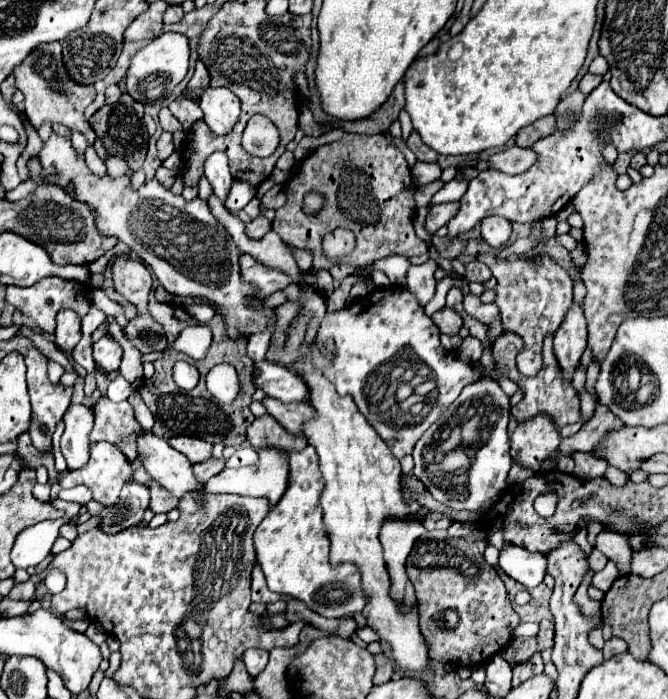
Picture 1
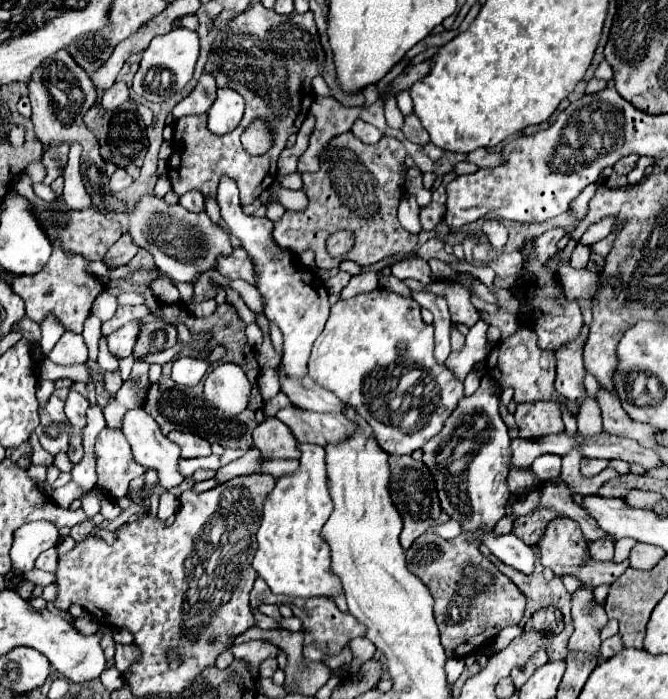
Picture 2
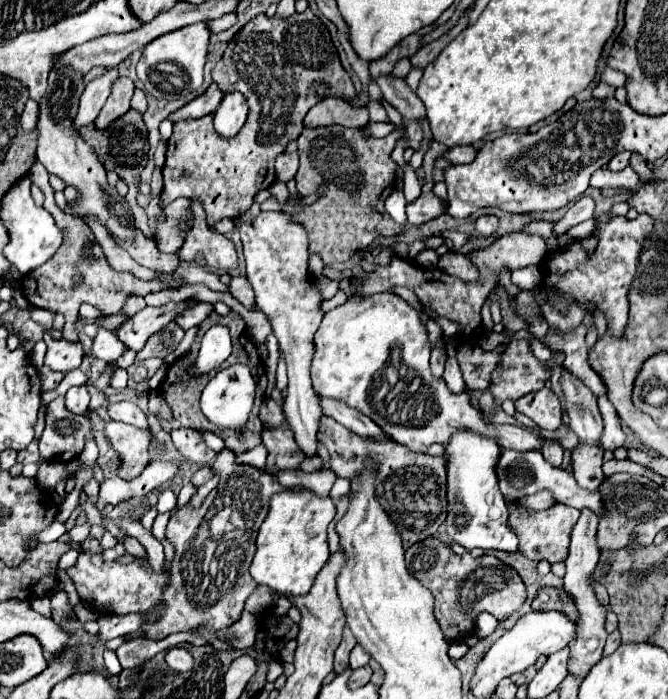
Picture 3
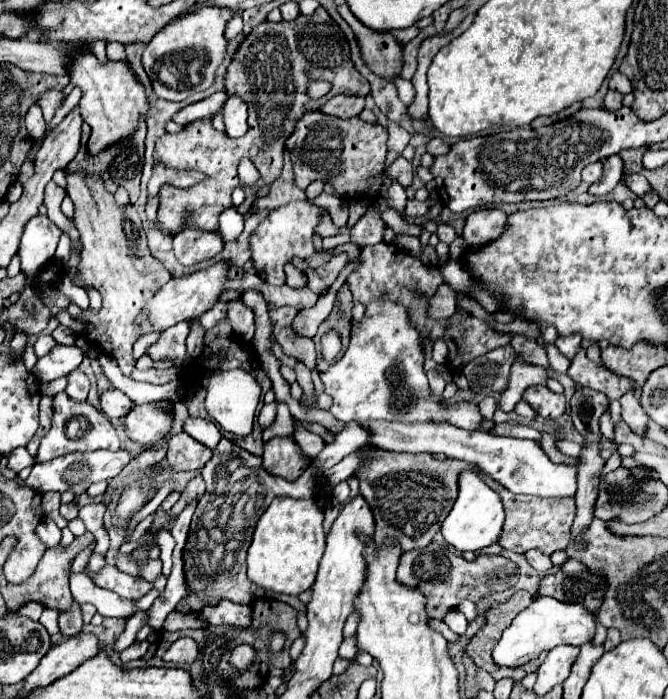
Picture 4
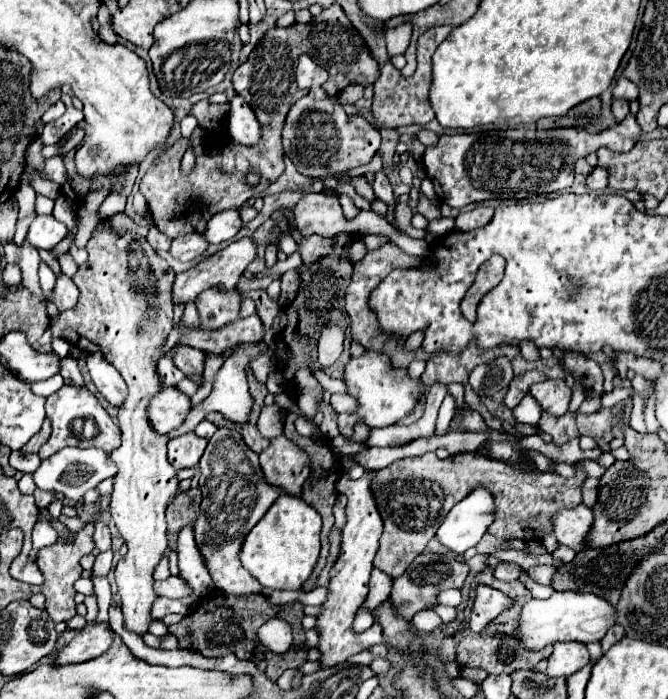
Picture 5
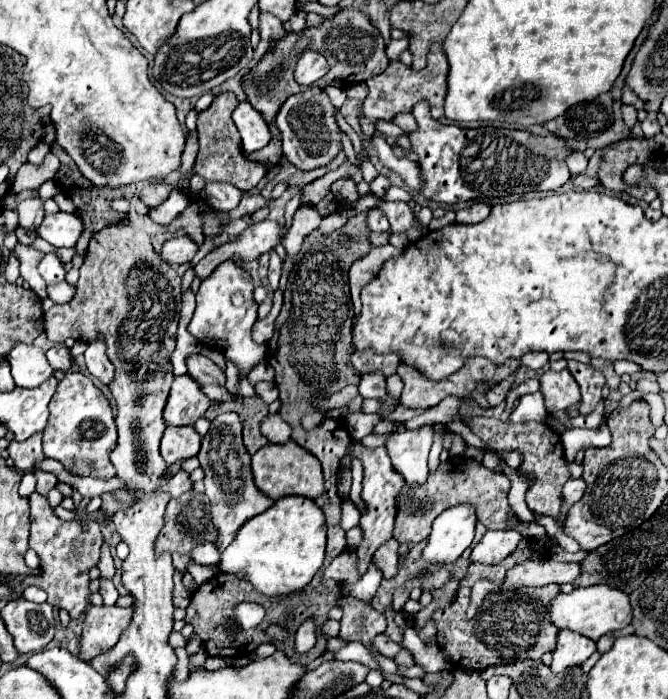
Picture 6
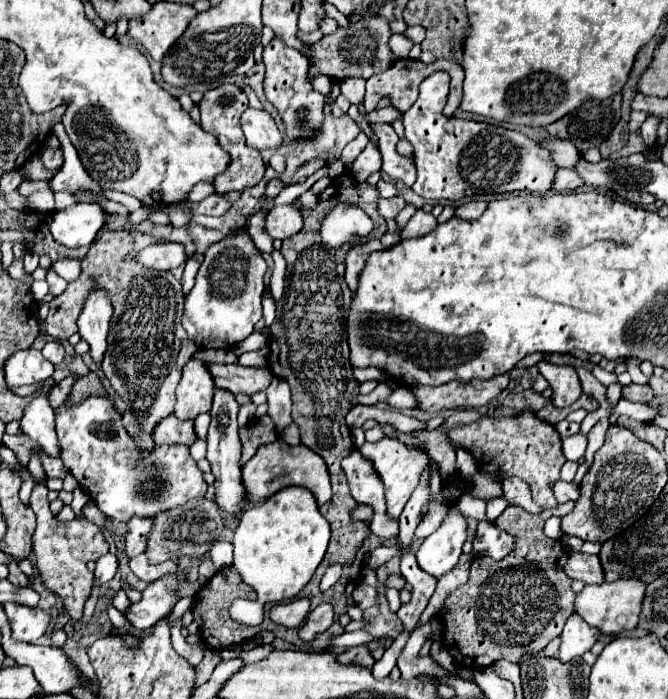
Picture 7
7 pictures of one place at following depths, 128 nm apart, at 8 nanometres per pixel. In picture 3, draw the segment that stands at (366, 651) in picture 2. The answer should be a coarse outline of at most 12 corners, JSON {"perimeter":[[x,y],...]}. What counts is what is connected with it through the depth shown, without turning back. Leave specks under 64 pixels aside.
{"perimeter":[[360,644],[350,654],[350,666],[362,668],[370,660]]}

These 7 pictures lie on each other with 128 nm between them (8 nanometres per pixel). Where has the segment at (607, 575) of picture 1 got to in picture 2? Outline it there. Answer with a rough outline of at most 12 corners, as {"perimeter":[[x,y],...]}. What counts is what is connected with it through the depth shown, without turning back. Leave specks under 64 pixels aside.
{"perimeter":[[620,538],[616,542],[614,562],[624,562],[630,548],[636,544],[632,538]]}

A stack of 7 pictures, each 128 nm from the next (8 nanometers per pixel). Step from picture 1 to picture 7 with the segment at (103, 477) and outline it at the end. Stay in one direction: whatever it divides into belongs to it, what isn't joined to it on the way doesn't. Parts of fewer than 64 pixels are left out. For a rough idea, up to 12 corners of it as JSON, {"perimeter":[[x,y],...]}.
{"perimeter":[[200,360],[184,366],[174,416],[210,412],[214,384]]}

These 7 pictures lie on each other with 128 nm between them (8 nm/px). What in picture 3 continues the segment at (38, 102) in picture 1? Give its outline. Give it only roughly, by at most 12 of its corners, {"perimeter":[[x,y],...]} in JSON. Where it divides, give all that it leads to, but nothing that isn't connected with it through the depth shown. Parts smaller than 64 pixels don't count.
{"perimeter":[[56,64],[38,114],[38,162],[82,192],[70,204],[130,240],[126,198],[74,128],[84,74]]}

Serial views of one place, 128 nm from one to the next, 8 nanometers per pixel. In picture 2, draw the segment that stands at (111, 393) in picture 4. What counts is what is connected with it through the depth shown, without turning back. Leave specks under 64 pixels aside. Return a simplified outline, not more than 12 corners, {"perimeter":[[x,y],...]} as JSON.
{"perimeter":[[142,408],[128,410],[122,432],[158,484],[182,484],[180,448]]}

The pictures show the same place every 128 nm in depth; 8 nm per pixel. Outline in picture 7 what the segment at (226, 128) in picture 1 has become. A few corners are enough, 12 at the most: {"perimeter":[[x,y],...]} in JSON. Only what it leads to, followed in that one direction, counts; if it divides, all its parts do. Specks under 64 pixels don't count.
{"perimeter":[[246,108],[240,116],[246,144],[276,150],[282,134],[264,110]]}

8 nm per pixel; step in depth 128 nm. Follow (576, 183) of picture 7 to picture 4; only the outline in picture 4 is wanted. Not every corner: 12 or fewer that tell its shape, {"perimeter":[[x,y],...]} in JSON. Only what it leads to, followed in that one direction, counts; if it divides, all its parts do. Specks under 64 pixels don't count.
{"perimeter":[[620,156],[604,162],[602,180],[590,186],[590,194],[602,196],[620,182],[624,162]]}

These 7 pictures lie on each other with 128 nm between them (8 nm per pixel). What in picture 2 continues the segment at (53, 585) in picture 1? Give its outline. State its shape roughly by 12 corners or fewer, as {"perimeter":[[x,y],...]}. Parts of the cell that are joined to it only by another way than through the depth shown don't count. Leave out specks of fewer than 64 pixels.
{"perimeter":[[36,568],[24,574],[35,585],[47,586],[56,576]]}

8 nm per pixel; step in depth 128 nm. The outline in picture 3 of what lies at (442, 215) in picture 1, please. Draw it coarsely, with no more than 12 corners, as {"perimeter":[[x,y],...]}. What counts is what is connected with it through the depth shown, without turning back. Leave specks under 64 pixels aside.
{"perimeter":[[430,192],[408,204],[408,224],[442,214],[442,202]]}

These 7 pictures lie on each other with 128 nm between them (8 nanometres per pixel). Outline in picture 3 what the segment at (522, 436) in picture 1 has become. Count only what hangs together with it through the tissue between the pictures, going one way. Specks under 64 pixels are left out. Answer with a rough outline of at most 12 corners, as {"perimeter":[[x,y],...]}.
{"perimeter":[[550,388],[514,402],[544,430],[562,426],[562,406]]}

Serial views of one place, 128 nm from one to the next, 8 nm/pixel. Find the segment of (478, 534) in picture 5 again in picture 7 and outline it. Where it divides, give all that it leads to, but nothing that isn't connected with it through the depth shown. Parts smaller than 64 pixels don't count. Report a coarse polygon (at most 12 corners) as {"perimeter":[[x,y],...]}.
{"perimeter":[[452,508],[420,544],[418,566],[436,578],[462,554],[466,518]]}

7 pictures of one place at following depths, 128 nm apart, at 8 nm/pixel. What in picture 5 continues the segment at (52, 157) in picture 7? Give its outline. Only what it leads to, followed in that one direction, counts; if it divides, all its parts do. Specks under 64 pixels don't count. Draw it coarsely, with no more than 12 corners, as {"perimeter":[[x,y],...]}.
{"perimeter":[[54,156],[46,160],[46,178],[64,184],[64,160]]}

